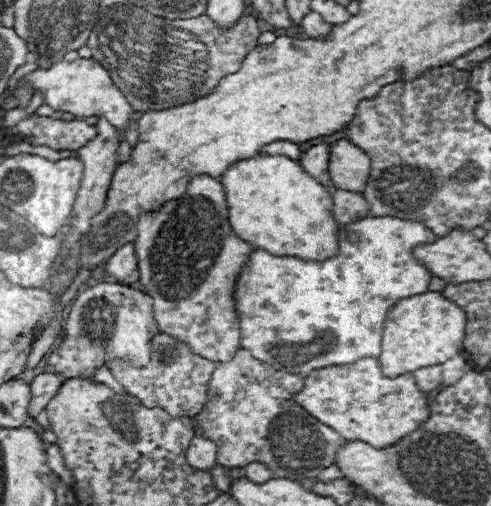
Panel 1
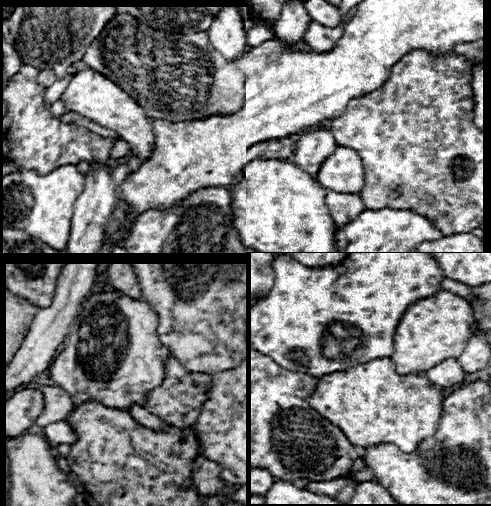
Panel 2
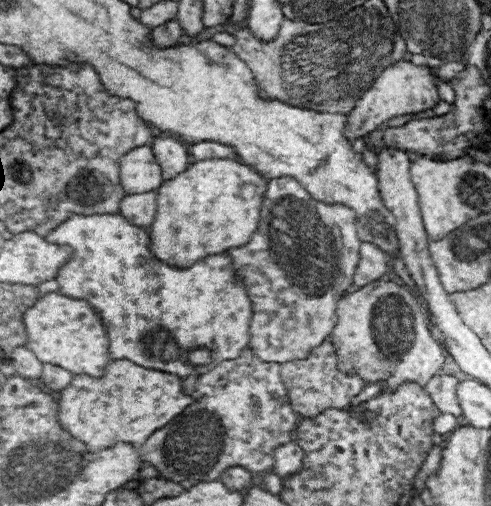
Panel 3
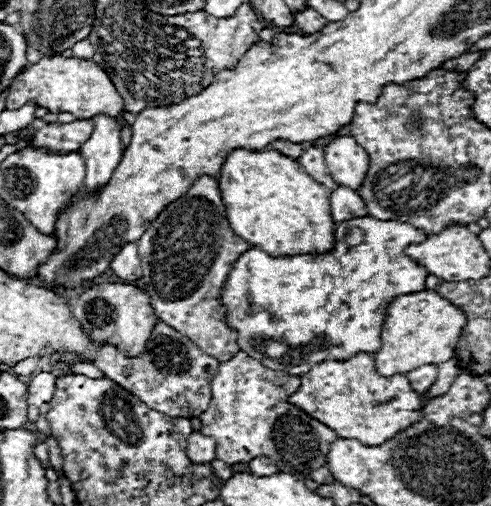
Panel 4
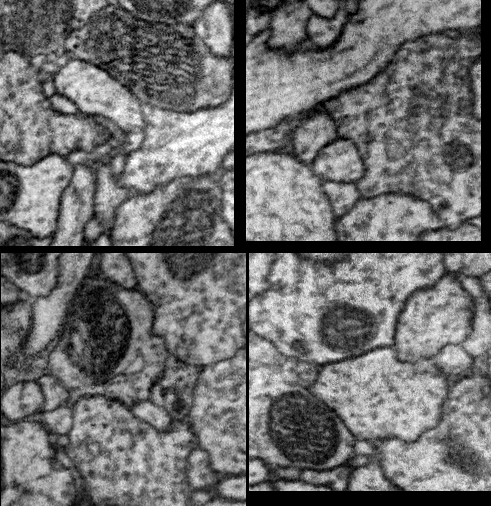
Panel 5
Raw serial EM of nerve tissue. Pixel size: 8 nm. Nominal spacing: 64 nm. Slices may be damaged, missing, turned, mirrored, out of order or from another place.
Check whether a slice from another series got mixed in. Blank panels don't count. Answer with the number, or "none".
none

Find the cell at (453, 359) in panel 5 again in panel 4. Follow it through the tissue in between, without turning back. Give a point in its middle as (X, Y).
(424, 377)

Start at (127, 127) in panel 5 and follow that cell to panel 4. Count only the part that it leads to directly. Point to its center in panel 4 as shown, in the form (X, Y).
(78, 87)

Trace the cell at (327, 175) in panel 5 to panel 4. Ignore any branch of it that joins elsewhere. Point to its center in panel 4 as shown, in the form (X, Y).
(347, 162)

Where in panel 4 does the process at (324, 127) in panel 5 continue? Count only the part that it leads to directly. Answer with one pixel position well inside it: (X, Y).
(312, 161)

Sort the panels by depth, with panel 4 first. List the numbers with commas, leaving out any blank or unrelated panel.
4, 1, 3, 2, 5

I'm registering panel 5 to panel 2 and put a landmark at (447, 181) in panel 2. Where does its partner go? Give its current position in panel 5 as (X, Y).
(444, 171)

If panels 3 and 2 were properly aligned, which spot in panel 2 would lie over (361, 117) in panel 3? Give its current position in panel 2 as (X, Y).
(131, 124)

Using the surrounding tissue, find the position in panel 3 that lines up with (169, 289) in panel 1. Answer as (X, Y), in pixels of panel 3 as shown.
(321, 289)

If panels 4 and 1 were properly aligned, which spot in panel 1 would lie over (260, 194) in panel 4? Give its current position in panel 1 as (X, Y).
(260, 194)

